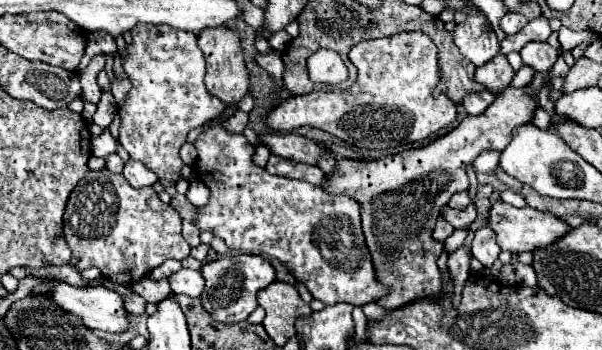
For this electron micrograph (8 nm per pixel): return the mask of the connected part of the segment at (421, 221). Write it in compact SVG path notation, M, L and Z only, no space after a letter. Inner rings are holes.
M508 87L496 95L494 103L484 113L476 117L468 115L450 133L424 147L412 147L372 161L338 159L338 169L330 177L326 191L346 193L360 203L368 251L392 251L392 259L372 259L376 281L388 287L388 295L376 299L380 307L396 309L418 297L436 295L440 291L436 261L444 245L432 239L440 207L446 205L454 193L468 189L468 165L472 165L482 151L502 151L512 139L512 129L532 123L536 109L538 99L528 93L528 87Z

